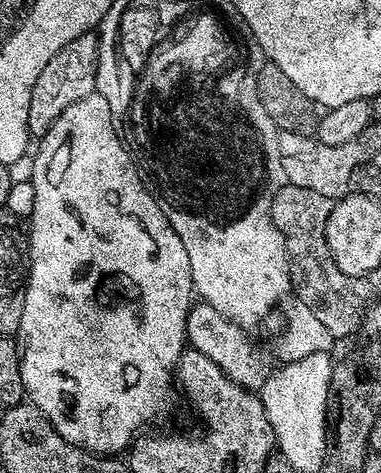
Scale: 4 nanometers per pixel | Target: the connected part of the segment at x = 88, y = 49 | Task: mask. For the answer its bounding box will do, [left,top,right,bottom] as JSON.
[28,32,98,138]

